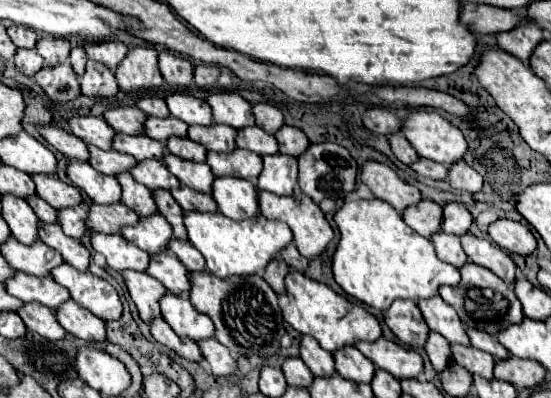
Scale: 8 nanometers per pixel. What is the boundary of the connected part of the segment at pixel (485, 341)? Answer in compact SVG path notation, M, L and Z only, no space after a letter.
M466 328L466 334L470 338L470 344L478 350L484 350L488 354L492 354L494 358L508 358L508 350L498 342L498 336L492 334L484 334L480 330L470 330Z

